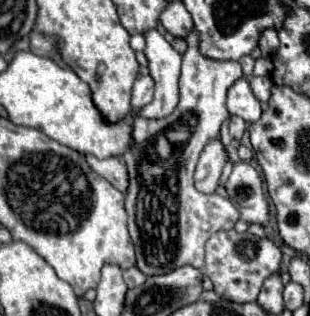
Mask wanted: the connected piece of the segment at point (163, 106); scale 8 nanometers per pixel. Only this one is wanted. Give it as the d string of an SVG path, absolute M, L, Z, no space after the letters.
M148 62L150 76L156 82L154 100L148 106L142 106L136 116L142 118L166 118L172 114L178 102L178 78L180 62Z

